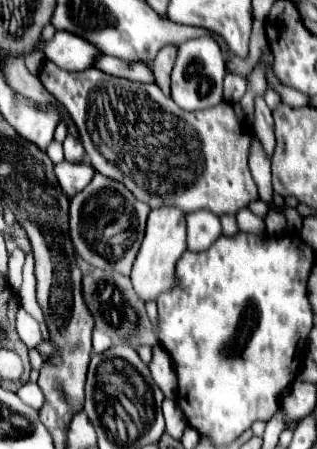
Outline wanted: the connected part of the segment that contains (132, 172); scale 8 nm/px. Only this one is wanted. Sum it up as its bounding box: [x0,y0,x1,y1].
[39,61,257,215]

